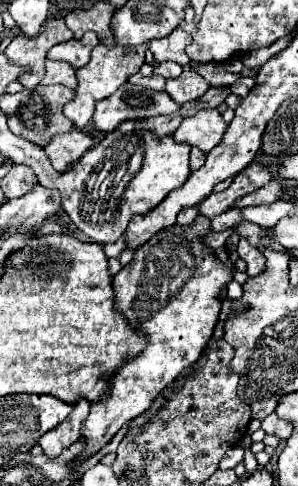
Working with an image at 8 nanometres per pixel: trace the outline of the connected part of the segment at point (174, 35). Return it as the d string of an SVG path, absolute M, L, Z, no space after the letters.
M176 27L176 31L172 31L168 37L154 39L148 49L154 53L154 59L158 63L162 63L162 61L174 61L178 65L188 65L190 59L188 59L188 55L186 55L184 49L190 43L192 43L192 37L186 31L182 31L180 27Z

